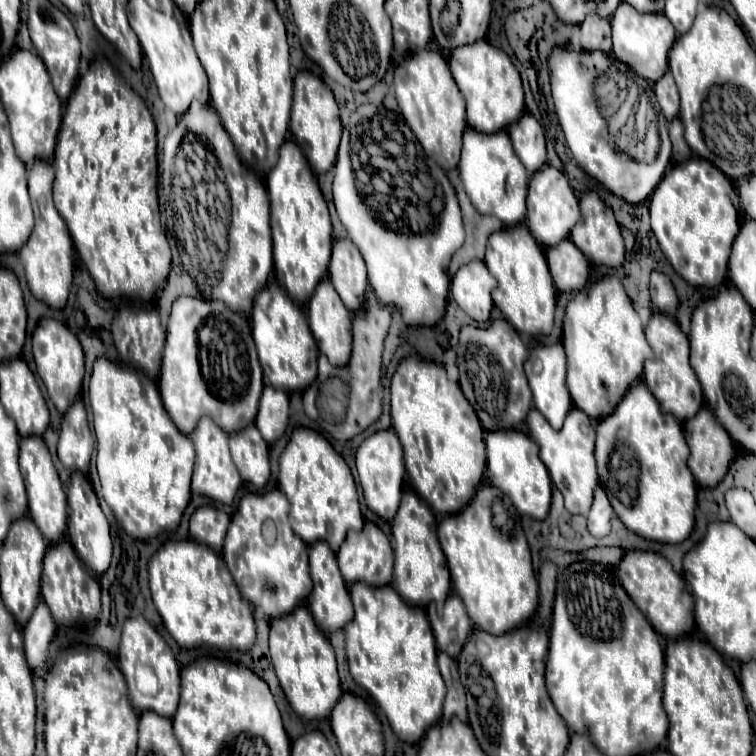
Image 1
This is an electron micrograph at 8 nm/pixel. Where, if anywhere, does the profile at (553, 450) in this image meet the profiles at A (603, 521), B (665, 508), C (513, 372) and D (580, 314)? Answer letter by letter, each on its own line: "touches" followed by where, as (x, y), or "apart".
A: touches (592, 500)
B: touches (593, 454)
C: touches (527, 416)
D: touches (585, 412)

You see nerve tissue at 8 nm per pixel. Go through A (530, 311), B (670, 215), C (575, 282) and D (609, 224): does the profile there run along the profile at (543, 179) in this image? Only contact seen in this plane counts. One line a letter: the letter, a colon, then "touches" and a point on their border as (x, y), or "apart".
A: touches (533, 236)
B: apart
C: touches (557, 243)
D: touches (578, 217)

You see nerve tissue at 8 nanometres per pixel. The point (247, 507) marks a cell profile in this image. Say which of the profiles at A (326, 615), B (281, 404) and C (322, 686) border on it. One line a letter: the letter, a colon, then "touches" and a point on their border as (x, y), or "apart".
A: touches (309, 574)
B: apart
C: touches (287, 613)

